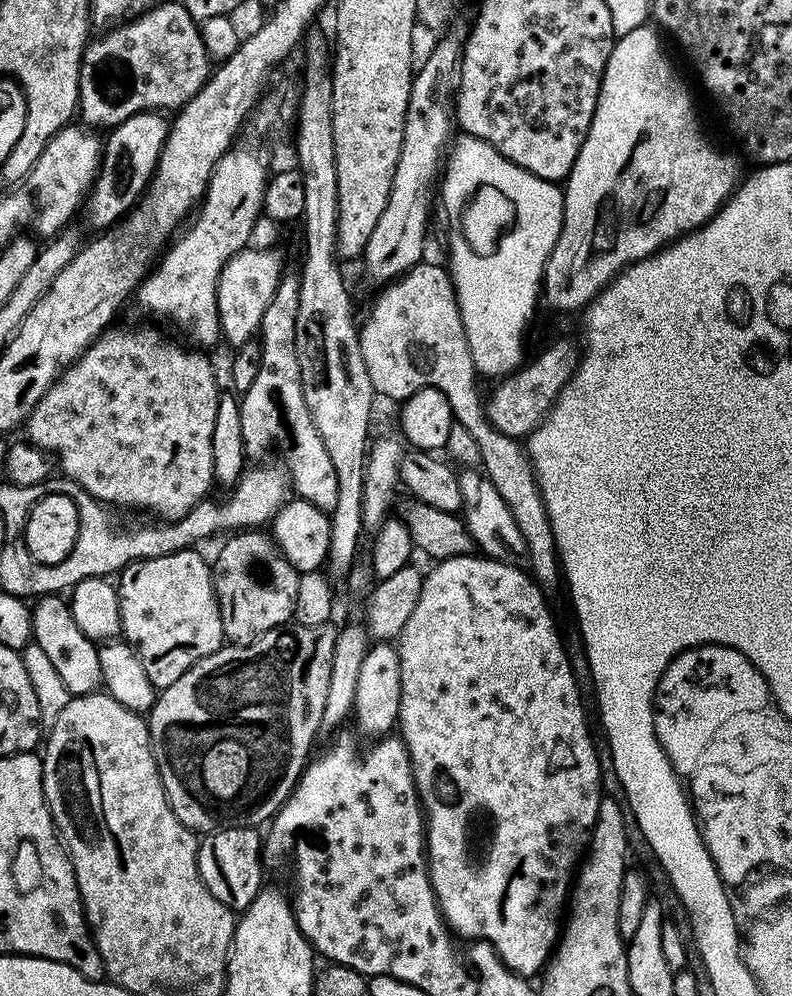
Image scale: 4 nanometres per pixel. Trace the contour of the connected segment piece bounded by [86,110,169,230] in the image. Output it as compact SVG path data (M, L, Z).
M159 111L139 112L107 133L102 144L102 155L98 175L86 196L88 220L96 230L108 230L113 227L139 201L147 189L160 150L168 137L169 121L163 120Z

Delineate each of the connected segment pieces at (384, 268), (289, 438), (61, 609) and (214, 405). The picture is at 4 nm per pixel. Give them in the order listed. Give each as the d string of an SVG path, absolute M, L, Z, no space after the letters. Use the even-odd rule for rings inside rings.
M456 26L449 27L440 37L432 53L425 58L424 65L421 68L419 65L413 75L404 141L394 170L390 198L386 202L386 210L382 210L382 218L378 218L378 226L374 226L374 234L370 234L370 242L366 242L364 247L364 268L370 279L379 282L391 282L401 277L425 259L424 239L428 236L434 185L441 175L442 161L454 136L454 112L450 107L450 92L448 96L444 72L455 73L462 55L462 32Z
M281 275L280 284L274 290L274 298L270 306L266 306L266 314L262 314L258 333L260 369L250 390L239 397L242 442L245 457L252 462L263 461L260 459L276 444L284 459L283 471L290 481L291 491L293 488L296 491L293 493L299 499L308 500L320 511L331 513L338 502L338 474L334 470L334 462L330 462L330 454L326 454L326 446L314 426L314 418L310 418L300 381L294 338L299 289L299 275Z
M63 595L41 596L35 601L32 613L32 640L49 656L54 670L66 682L66 690L73 696L85 696L101 687L97 645L74 622L69 601Z
M109 327L100 333L96 340L82 353L73 364L69 364L34 406L28 415L26 429L27 439L49 453L60 463L60 468L76 484L81 484L90 495L104 504L117 504L120 508L149 508L157 512L159 519L164 522L180 520L201 500L209 495L214 488L212 479L212 463L214 454L210 446L210 438L214 438L214 417L218 415L218 398L222 391L221 385L216 385L216 372L207 360L205 353L193 350L183 343L175 344L167 340L156 328L116 328Z

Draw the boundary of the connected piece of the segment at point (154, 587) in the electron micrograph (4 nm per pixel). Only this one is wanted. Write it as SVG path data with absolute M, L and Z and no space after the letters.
M196 550L134 560L124 565L119 576L116 593L120 630L138 654L153 688L163 690L178 682L190 666L214 654L225 643L222 614L212 587L212 568Z

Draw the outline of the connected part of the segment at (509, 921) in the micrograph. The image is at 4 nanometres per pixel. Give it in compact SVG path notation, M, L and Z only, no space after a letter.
M480 554L455 556L433 563L431 567L432 569L427 569L424 577L422 594L418 594L418 606L414 606L406 626L402 626L402 634L395 645L396 653L400 655L402 670L398 735L408 747L416 793L420 795L426 817L428 876L432 880L440 915L443 916L445 925L457 937L465 936L468 942L485 940L499 954L500 961L509 972L532 978L536 971L537 975L547 965L558 943L562 913L565 911L578 865L588 847L588 837L592 835L592 827L602 799L600 763L588 729L589 713L584 712L584 704L580 701L580 688L576 685L576 676L572 673L568 652L560 641L560 632L552 621L552 612L544 601L545 593L524 568L489 560Z

